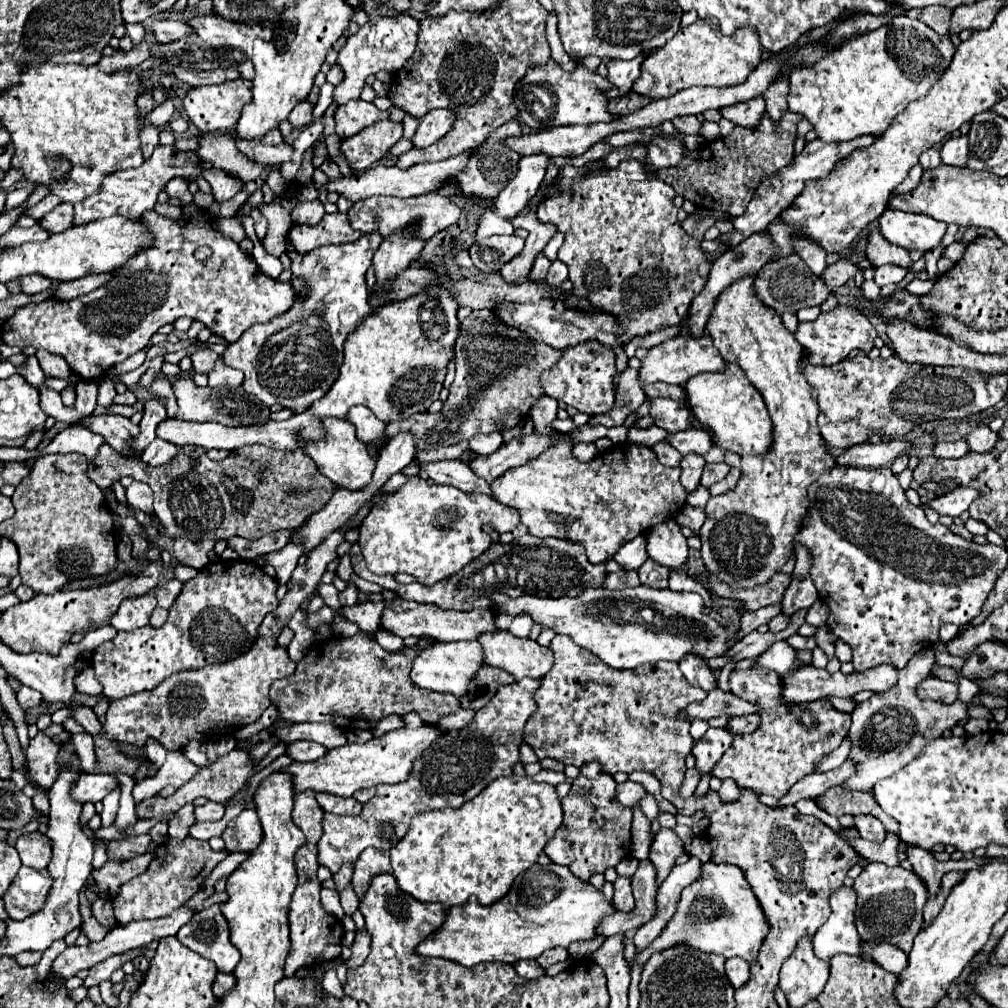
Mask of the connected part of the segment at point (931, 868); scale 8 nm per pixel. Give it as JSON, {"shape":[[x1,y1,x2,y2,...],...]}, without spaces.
{"shape":[[908,847,906,851,908,855,908,861,914,865,914,873,924,881,926,885,926,891,928,891,928,899,934,899,938,893,940,893,940,881,942,881,942,875,948,873,948,871,968,871,972,867,978,867,982,865,984,861,982,859,960,859,960,861,936,861,934,855,926,849,920,849,920,847]]}

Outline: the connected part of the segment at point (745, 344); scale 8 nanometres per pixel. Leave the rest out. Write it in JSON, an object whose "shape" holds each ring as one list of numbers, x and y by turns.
{"shape":[[746,277,730,285,718,297,716,307,706,323,706,331,712,337,716,349,722,353,722,357,730,357,732,361,736,361,746,373,748,381,762,393,774,423,774,443,770,451,762,457,742,457,742,475,738,479,738,485,722,495,710,497,706,505,706,523,700,529,700,555,706,571,720,577,720,581,724,583,732,581,734,587,764,585,782,569,782,565,794,553,796,533,800,533,800,525,808,515,808,487,820,479,820,473,826,473,828,469,832,469,832,465,836,465,834,457,826,449,826,441,820,437,820,429,816,423,820,415,816,391,808,385,800,369,800,361,804,359,804,347,782,325,780,315,760,303,756,293,752,291,752,281,754,277]]}

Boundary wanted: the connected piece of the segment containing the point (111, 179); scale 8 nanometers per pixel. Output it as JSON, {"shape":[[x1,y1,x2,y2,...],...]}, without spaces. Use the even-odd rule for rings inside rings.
{"shape":[[156,145,152,157,146,159,140,167,136,167,136,169,122,169,122,171,116,171,116,173,108,175,104,179,104,185,102,185,102,189,98,193,94,193,92,197,86,197,84,201,76,203,74,205,74,211,76,211,74,223,82,225,82,223,96,221,96,219,112,217,114,213,128,215,128,217,140,217,146,211,154,209,158,193,174,177,188,177,188,181,194,181,200,187,200,191,210,193,210,185,208,185,208,181,204,181,202,173,204,171,200,169,200,157,194,151,178,151,172,145]]}

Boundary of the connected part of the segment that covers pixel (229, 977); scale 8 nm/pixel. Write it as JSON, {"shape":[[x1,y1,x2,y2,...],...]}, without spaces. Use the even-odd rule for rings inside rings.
{"shape":[[218,973,212,989,214,989,214,995,216,995,216,997,224,997,224,993,232,991,234,985,236,985,234,973]]}

